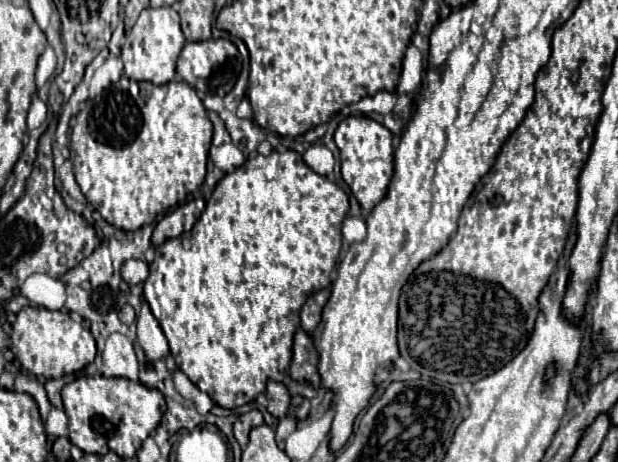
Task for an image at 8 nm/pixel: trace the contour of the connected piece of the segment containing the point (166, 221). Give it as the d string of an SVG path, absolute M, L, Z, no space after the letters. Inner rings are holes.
M203 198L192 200L190 203L185 205L179 205L177 209L169 211L155 227L153 231L153 245L161 245L163 241L167 239L173 239L173 237L179 237L181 233L187 233L197 217L200 216L204 210L206 201Z

